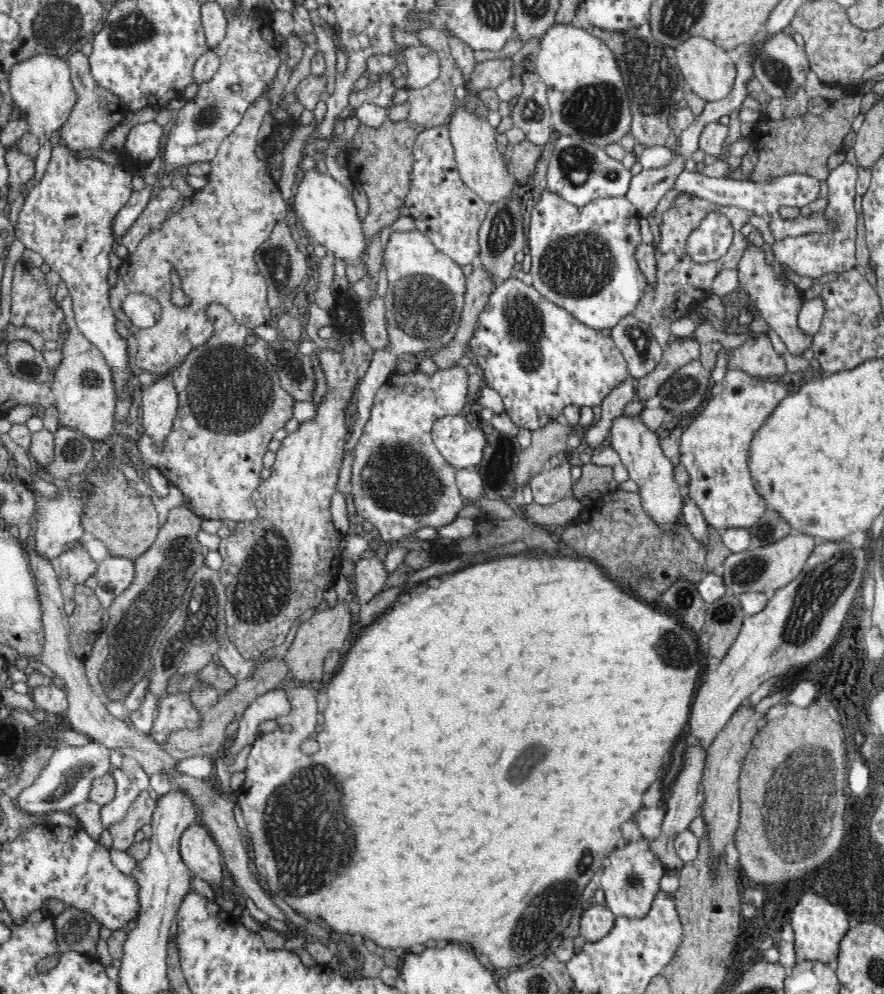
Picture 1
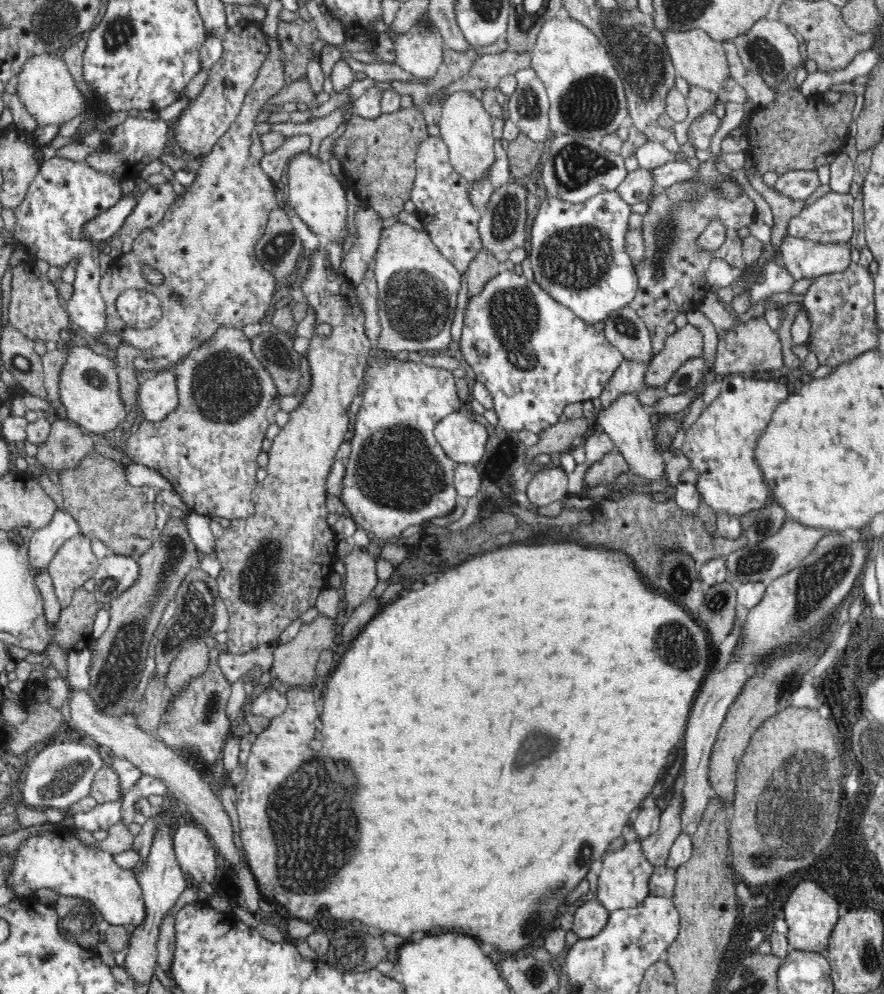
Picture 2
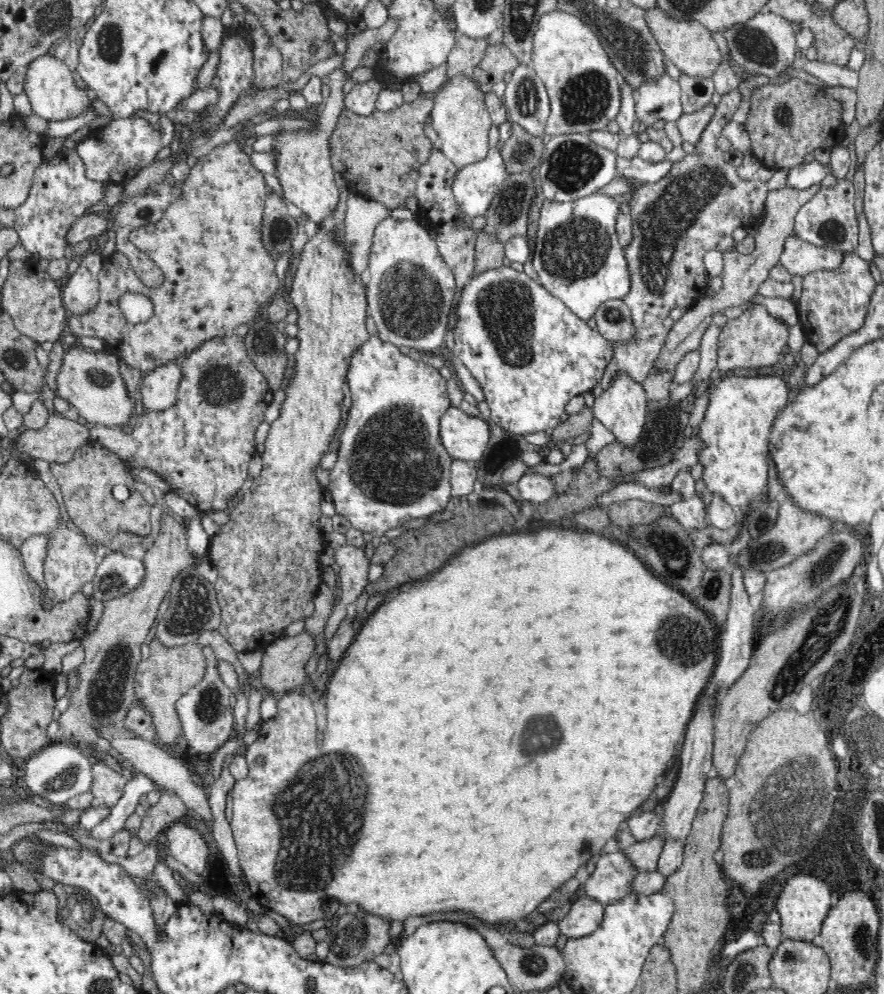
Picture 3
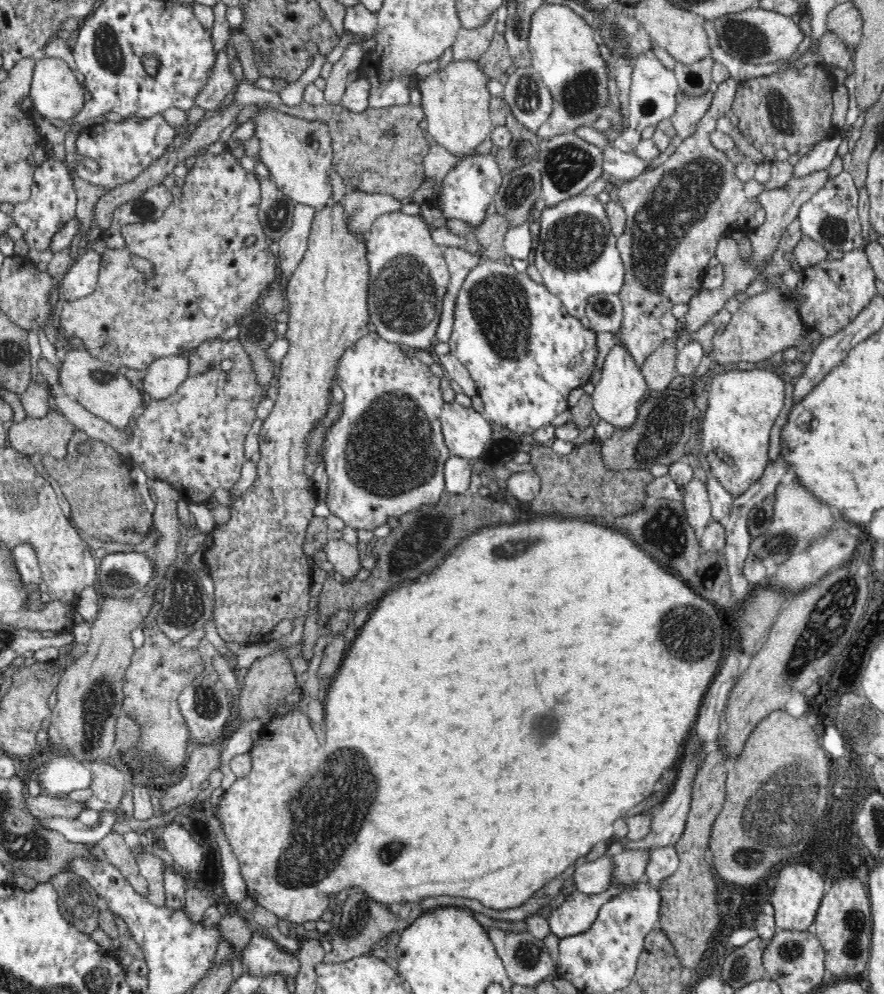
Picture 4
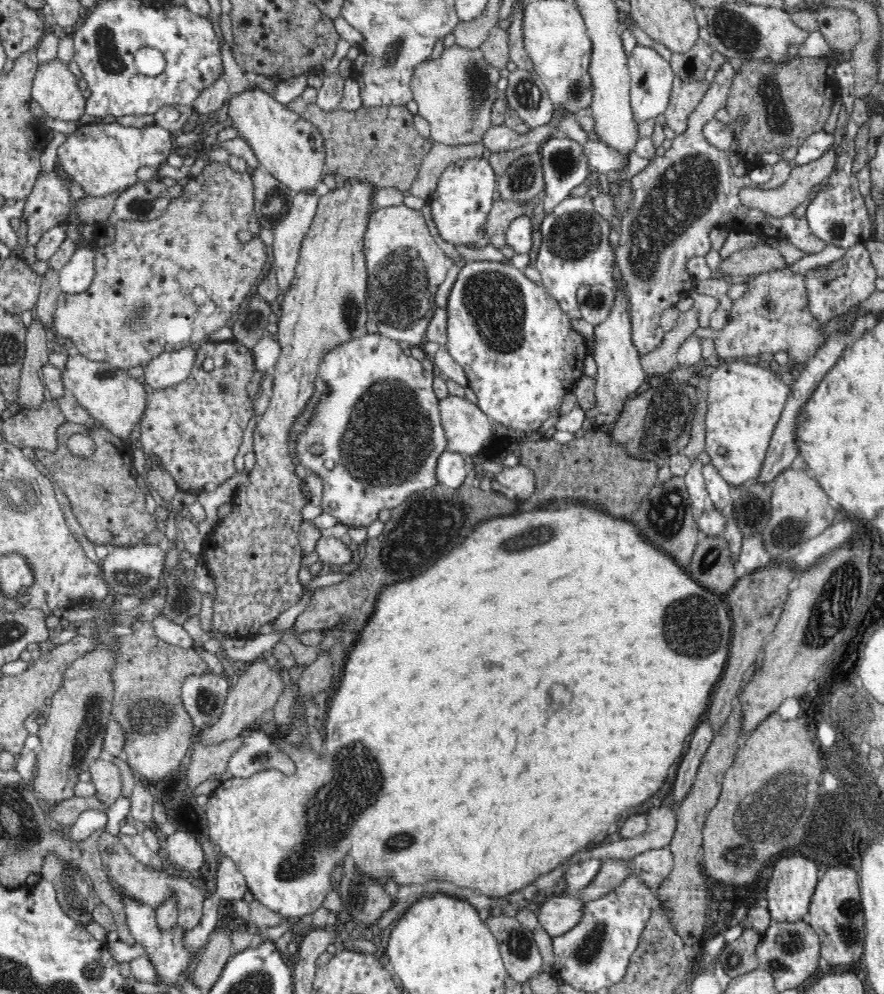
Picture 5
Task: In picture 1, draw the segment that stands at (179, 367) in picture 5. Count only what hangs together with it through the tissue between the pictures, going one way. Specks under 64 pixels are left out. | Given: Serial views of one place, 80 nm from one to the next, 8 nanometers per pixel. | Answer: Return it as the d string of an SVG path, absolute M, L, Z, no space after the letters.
M159 376L151 386L143 387L141 392L143 431L152 435L154 441L161 441L174 423L179 410L179 399L173 376Z

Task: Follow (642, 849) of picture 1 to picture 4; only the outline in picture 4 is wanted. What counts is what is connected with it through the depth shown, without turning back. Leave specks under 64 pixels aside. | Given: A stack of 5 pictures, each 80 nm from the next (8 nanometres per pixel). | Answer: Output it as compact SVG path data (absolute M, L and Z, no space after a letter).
M613 854L590 860L590 864L582 865L576 870L576 891L588 895L603 894L613 886L614 872Z

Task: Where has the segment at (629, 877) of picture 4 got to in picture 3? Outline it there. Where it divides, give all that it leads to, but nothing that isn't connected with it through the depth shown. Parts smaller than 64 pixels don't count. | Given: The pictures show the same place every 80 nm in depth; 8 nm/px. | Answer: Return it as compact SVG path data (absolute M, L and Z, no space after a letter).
M659 834L648 840L638 841L620 852L627 856L632 867L636 867L638 872L650 872L656 870L660 854L666 844L667 838Z

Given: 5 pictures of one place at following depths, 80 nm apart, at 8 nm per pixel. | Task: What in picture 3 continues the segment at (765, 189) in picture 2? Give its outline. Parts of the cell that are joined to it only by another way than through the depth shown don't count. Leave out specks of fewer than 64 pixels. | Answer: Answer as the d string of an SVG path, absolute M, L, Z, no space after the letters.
M820 182L810 186L808 190L796 190L789 186L768 191L765 200L765 213L763 222L758 225L759 234L755 238L755 249L749 255L742 255L733 250L724 250L723 255L723 287L719 291L709 290L701 298L695 299L691 306L687 308L682 317L677 320L669 330L668 338L660 355L655 360L653 369L660 373L670 373L672 375L676 366L682 358L690 352L699 349L701 339L707 326L710 326L714 313L722 313L731 306L746 305L754 294L758 293L758 288L768 277L769 270L779 263L785 240L792 235L796 215L803 204L806 204L819 190Z

